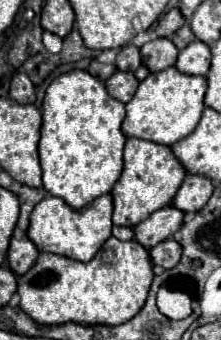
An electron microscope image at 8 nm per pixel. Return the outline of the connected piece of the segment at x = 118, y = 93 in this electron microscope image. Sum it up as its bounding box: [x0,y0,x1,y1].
[105,71,137,103]

